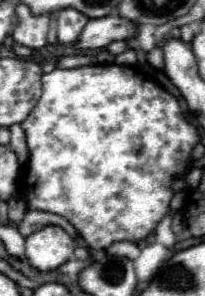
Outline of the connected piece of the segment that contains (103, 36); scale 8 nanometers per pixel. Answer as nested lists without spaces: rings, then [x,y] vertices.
[[[103,16],[89,20],[79,40],[73,44],[77,50],[101,50],[113,40],[127,40],[135,34],[133,24],[121,16]]]

